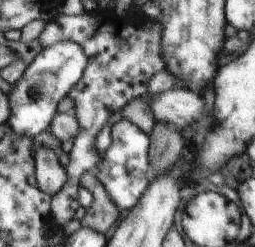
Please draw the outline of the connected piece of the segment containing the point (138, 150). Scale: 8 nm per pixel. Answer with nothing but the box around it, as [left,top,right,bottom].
[96,119,155,214]

